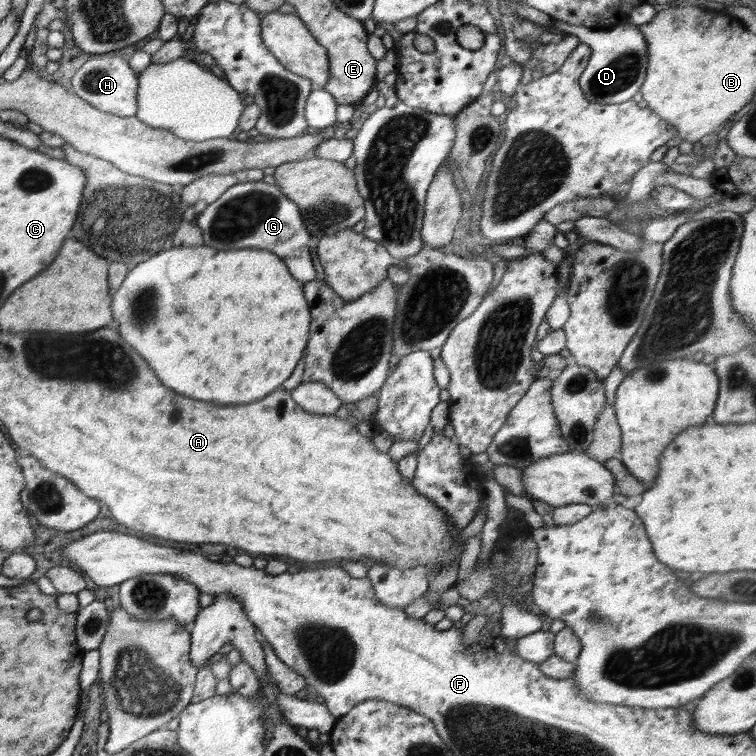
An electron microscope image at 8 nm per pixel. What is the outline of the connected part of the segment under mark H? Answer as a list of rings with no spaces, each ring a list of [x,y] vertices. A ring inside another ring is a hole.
[[[113,53],[89,55],[71,78],[70,91],[102,112],[126,118],[135,116],[138,110],[138,81],[138,73],[122,56],[114,56]]]

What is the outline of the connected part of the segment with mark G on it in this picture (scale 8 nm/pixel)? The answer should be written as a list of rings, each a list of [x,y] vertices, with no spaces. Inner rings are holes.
[[[248,181],[228,188],[222,196],[204,208],[196,224],[202,228],[204,244],[216,250],[260,248],[270,250],[284,260],[292,278],[310,282],[316,279],[314,262],[309,251],[310,232],[304,226],[299,206],[284,196],[276,184]]]

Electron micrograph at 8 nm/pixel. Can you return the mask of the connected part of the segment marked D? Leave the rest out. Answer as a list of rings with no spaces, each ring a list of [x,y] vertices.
[[[551,18],[553,27],[575,35],[582,43],[590,47],[590,58],[579,78],[579,85],[584,91],[586,100],[613,105],[626,102],[640,90],[648,68],[648,43],[638,25],[624,23],[616,27],[591,29]]]

